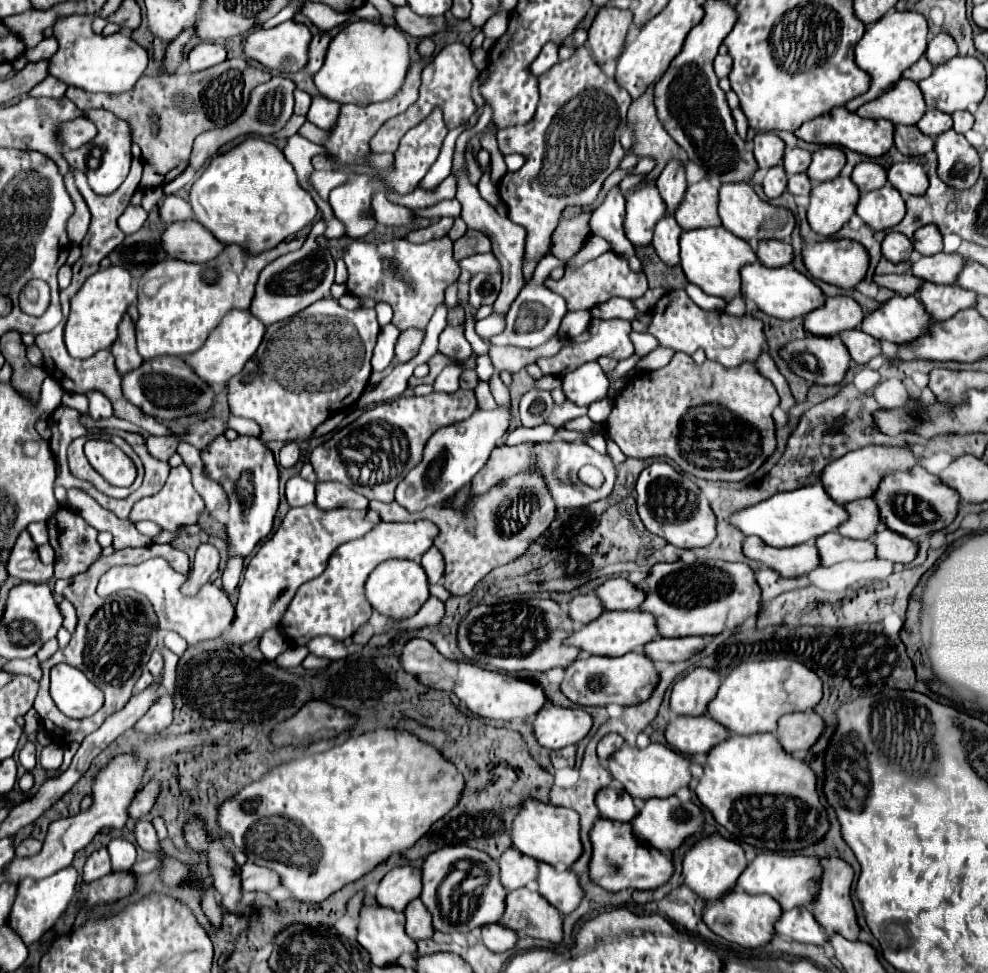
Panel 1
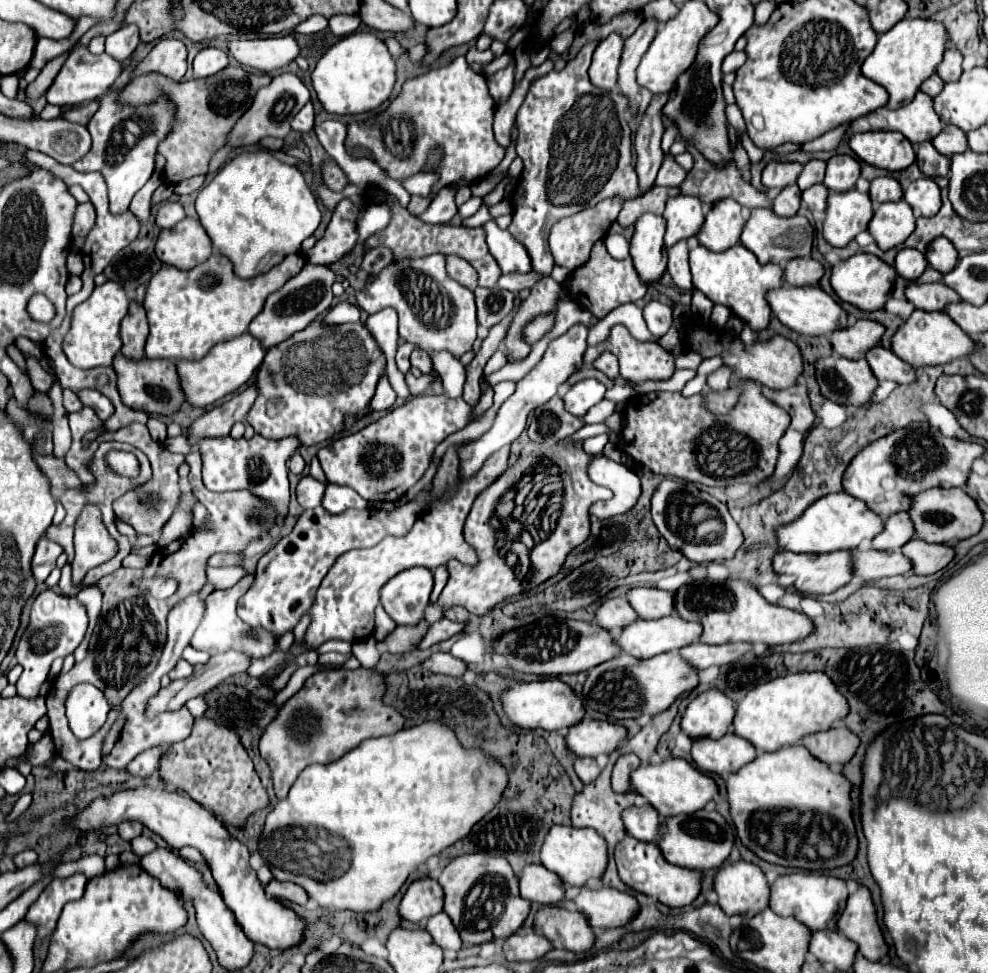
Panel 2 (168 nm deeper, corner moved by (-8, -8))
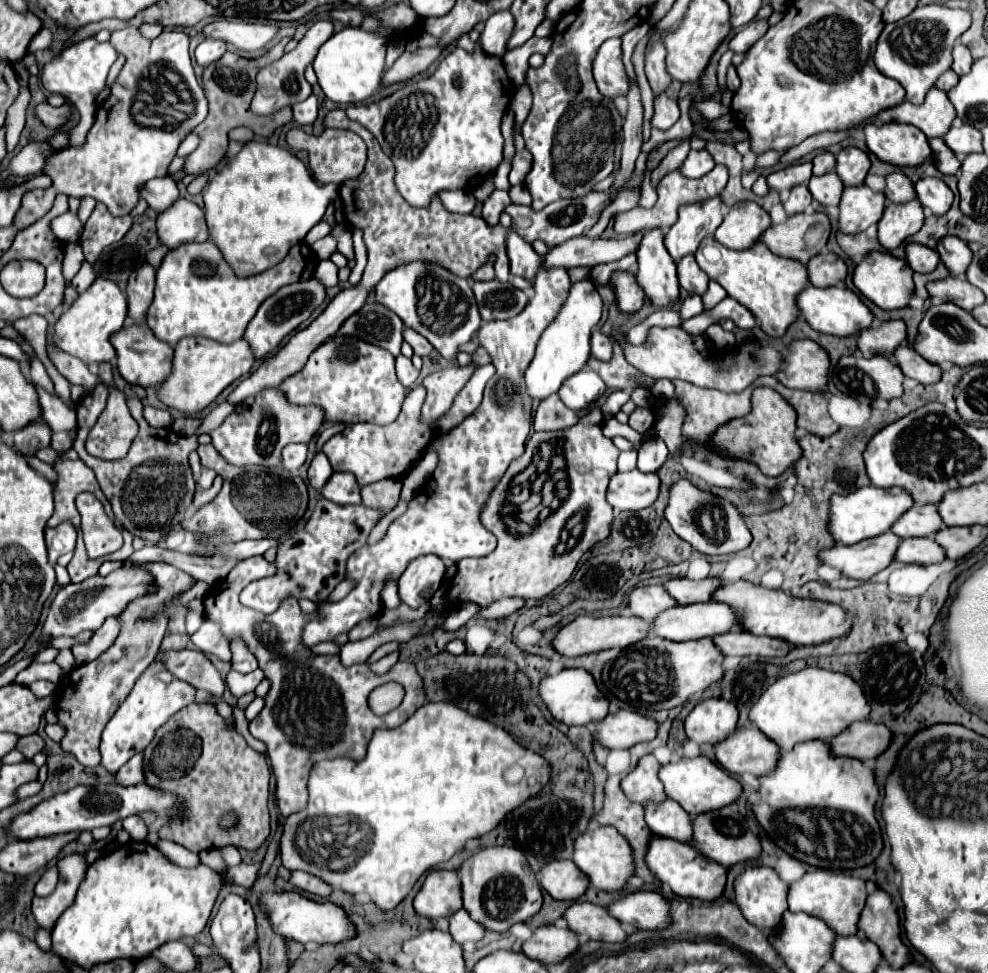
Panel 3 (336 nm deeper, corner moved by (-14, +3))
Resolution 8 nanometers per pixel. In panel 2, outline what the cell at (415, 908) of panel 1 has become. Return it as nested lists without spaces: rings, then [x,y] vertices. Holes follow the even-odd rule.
[[[446,912],[430,916],[426,922],[426,930],[430,932],[432,940],[442,950],[460,950],[462,948],[462,940],[458,940],[458,932],[456,932],[452,920],[446,916]]]

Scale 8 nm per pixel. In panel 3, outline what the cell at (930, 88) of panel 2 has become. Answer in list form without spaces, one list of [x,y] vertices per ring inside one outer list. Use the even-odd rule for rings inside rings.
[[[950,69],[950,71],[946,71],[944,75],[940,75],[940,79],[936,81],[936,87],[942,89],[942,91],[950,91],[950,89],[958,83],[958,79],[960,79],[960,77]]]

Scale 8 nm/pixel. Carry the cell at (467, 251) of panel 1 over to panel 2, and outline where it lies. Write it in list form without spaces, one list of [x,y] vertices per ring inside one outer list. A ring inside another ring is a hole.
[[[446,256],[446,270],[448,270],[448,276],[452,280],[456,280],[458,284],[464,284],[466,288],[476,288],[476,280],[478,280],[478,274],[474,272],[474,268],[462,260],[462,258],[456,258],[456,256]]]

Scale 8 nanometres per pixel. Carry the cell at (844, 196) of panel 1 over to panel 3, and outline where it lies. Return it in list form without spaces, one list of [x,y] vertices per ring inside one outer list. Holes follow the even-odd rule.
[[[868,185],[846,187],[840,201],[840,231],[860,233],[876,225],[884,213],[884,193],[872,191]]]

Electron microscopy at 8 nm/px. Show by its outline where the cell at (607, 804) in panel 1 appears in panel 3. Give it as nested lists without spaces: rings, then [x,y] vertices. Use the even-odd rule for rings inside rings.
[[[672,799],[664,803],[646,803],[646,823],[654,835],[676,839],[682,843],[692,841],[692,823],[690,815]]]

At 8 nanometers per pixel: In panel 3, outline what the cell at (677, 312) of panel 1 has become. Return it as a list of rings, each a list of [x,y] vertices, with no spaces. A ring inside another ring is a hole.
[[[810,339],[794,341],[784,355],[778,381],[790,389],[808,389],[812,393],[826,391],[828,385],[828,353]]]

